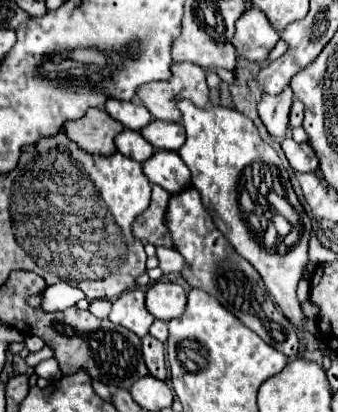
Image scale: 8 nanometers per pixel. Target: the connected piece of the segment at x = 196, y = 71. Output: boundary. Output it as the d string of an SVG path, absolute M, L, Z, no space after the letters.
M176 62L172 64L172 78L164 82L144 84L136 90L136 98L150 110L156 120L180 122L178 100L192 100L194 106L204 108L208 104L206 72L198 64Z

